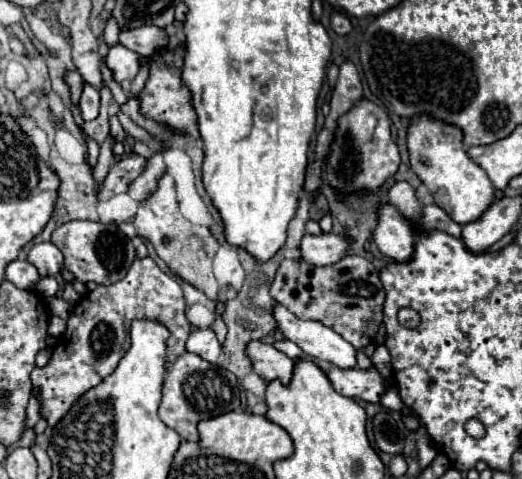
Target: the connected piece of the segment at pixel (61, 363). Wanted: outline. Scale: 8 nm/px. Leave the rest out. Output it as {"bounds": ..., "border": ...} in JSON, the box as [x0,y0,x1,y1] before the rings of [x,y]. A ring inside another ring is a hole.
{"bounds":[30,259,192,427],"border":[[[134,259],[128,275],[112,285],[98,285],[94,291],[84,295],[74,311],[68,317],[66,331],[58,337],[64,339],[52,349],[50,361],[44,367],[36,367],[30,373],[32,387],[38,389],[40,401],[40,417],[54,427],[80,399],[86,391],[100,385],[104,377],[108,377],[116,363],[124,357],[126,351],[126,337],[128,337],[128,323],[132,319],[156,319],[164,323],[170,331],[168,335],[168,367],[186,351],[184,343],[192,333],[192,325],[186,319],[186,305],[182,307],[182,289],[180,285],[162,273],[158,265],[150,259]]]}

